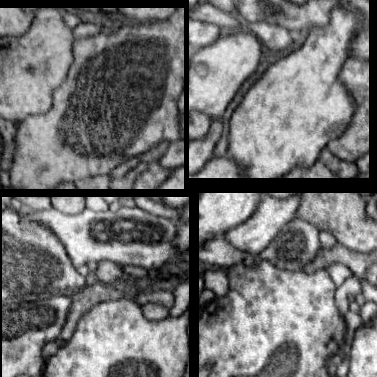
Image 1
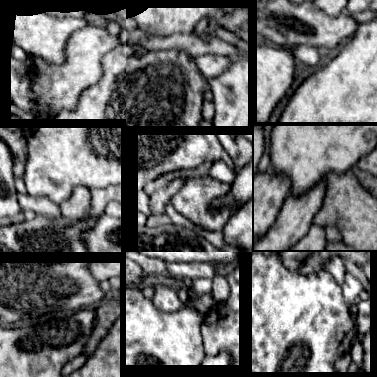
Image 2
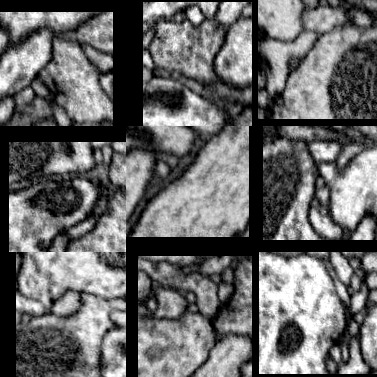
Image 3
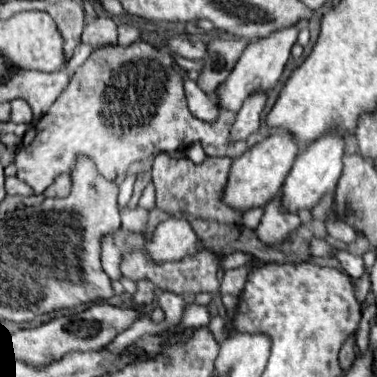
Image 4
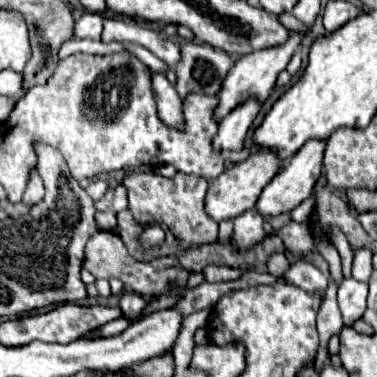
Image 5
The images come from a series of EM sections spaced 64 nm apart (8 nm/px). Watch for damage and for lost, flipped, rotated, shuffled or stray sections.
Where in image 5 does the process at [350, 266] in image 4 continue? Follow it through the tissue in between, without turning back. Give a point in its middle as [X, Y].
[307, 277]

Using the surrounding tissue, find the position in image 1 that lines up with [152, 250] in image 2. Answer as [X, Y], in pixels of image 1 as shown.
[115, 236]

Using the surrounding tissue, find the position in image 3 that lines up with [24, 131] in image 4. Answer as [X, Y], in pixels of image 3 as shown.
[267, 101]

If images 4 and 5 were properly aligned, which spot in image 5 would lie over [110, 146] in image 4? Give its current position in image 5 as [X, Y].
[78, 152]

